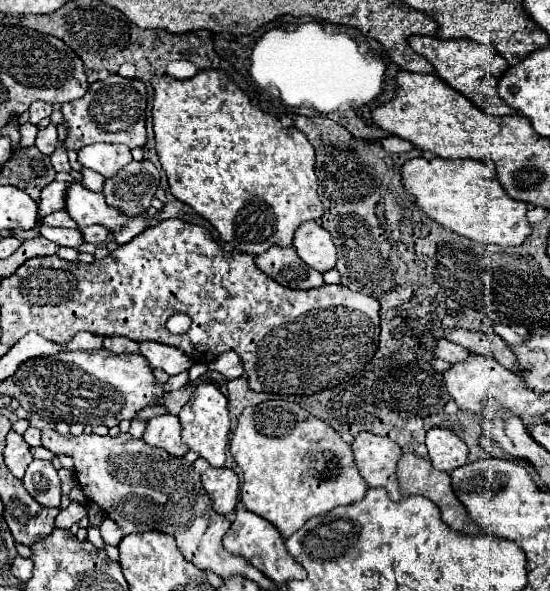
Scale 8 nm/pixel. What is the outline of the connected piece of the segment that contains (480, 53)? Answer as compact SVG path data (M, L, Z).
M414 35L408 39L410 47L422 55L424 59L428 59L434 67L434 73L448 83L452 89L460 91L464 97L468 97L474 105L478 105L482 111L490 113L490 115L514 115L516 111L512 107L508 107L500 95L498 95L498 79L502 75L502 71L508 69L508 63L502 59L502 55L488 45L480 45L476 41L470 39L438 39L438 37L424 37L424 35Z

